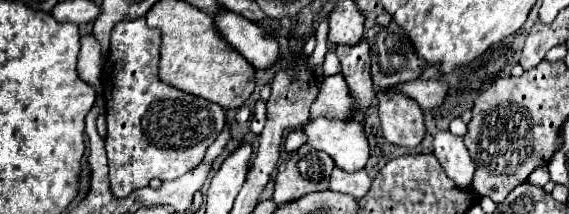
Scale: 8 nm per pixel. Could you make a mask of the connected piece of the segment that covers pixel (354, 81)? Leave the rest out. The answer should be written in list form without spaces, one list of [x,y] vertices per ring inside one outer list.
[[[363,40],[357,46],[337,46],[335,54],[343,64],[343,76],[349,84],[351,96],[357,102],[355,116],[363,116],[375,96],[375,84],[371,80],[369,44]]]

